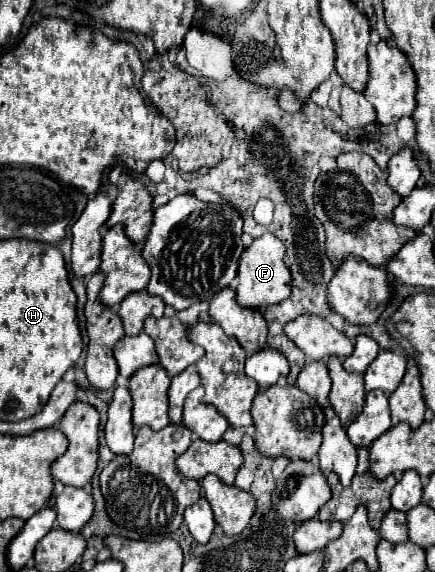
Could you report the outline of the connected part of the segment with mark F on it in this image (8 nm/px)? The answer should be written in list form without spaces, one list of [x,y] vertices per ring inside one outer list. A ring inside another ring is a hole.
[[[271,233],[257,237],[249,247],[245,247],[237,269],[237,279],[239,279],[237,301],[243,307],[257,309],[265,305],[275,305],[291,295],[291,273],[283,257],[285,257],[285,245]]]

